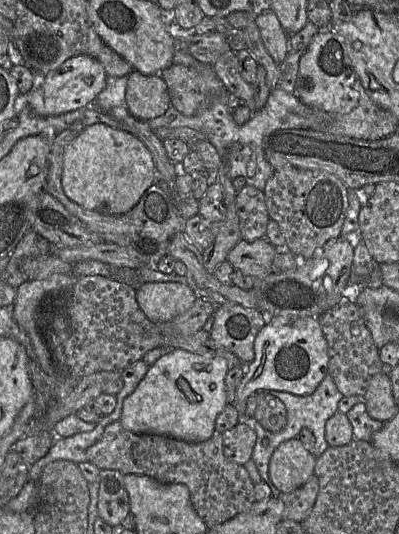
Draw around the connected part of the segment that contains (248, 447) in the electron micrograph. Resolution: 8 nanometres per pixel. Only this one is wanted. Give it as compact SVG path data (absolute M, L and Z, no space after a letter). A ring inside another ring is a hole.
M239 421L234 428L223 432L222 438L224 454L230 461L244 465L252 460L257 436L246 422Z

